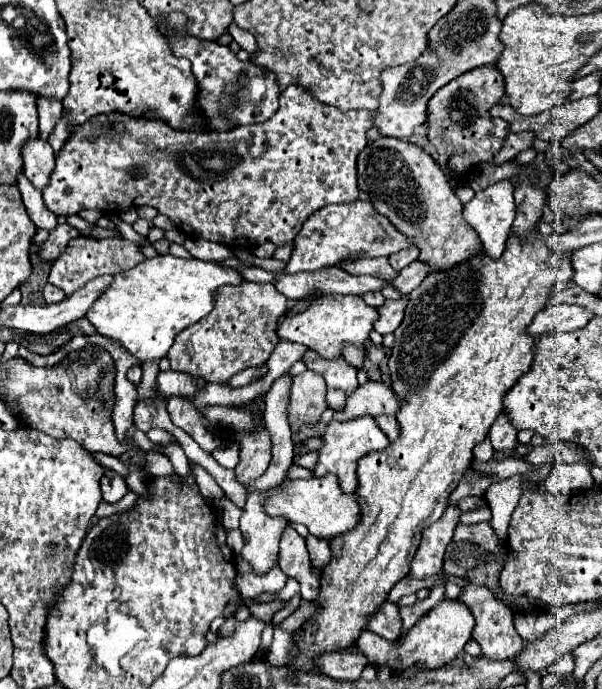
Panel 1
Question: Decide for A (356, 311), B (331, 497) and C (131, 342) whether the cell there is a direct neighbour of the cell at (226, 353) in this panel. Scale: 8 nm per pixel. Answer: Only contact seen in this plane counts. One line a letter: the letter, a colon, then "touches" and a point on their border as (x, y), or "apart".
A: touches (278, 326)
B: apart
C: touches (207, 315)

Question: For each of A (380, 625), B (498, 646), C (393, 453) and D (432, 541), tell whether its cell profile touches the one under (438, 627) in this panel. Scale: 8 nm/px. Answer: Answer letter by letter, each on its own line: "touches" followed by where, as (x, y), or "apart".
A: touches (382, 637)
B: touches (471, 612)
C: touches (359, 635)
D: apart

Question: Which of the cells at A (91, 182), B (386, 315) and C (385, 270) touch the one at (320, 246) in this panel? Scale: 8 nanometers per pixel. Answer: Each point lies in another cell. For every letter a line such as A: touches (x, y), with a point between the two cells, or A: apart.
A: touches (319, 209)
B: apart
C: touches (363, 257)

